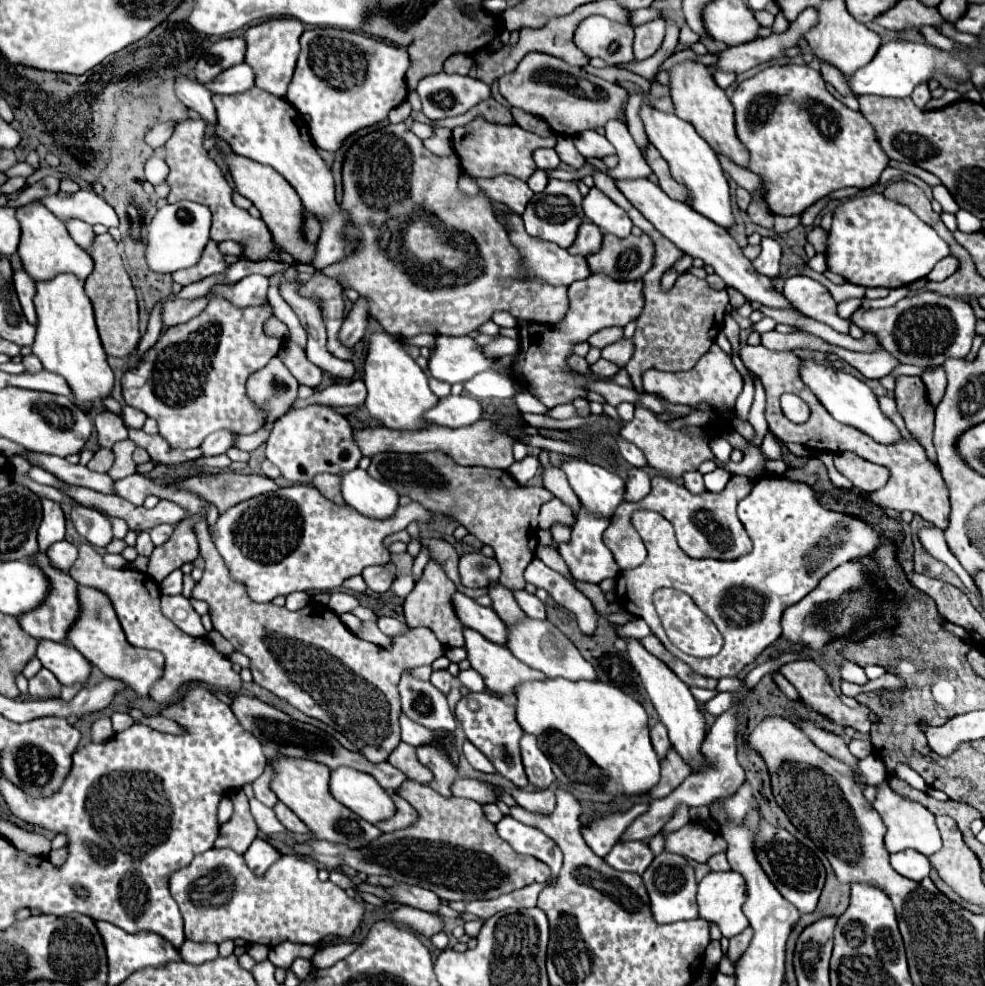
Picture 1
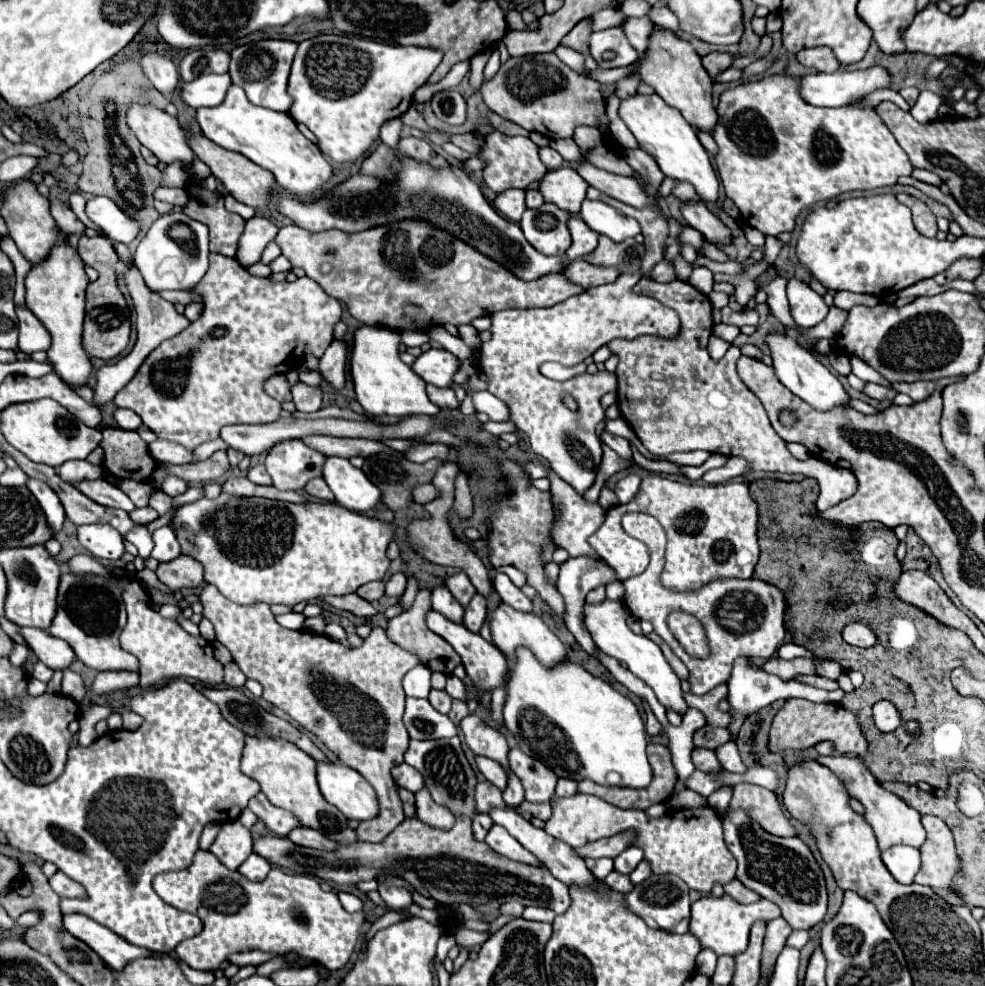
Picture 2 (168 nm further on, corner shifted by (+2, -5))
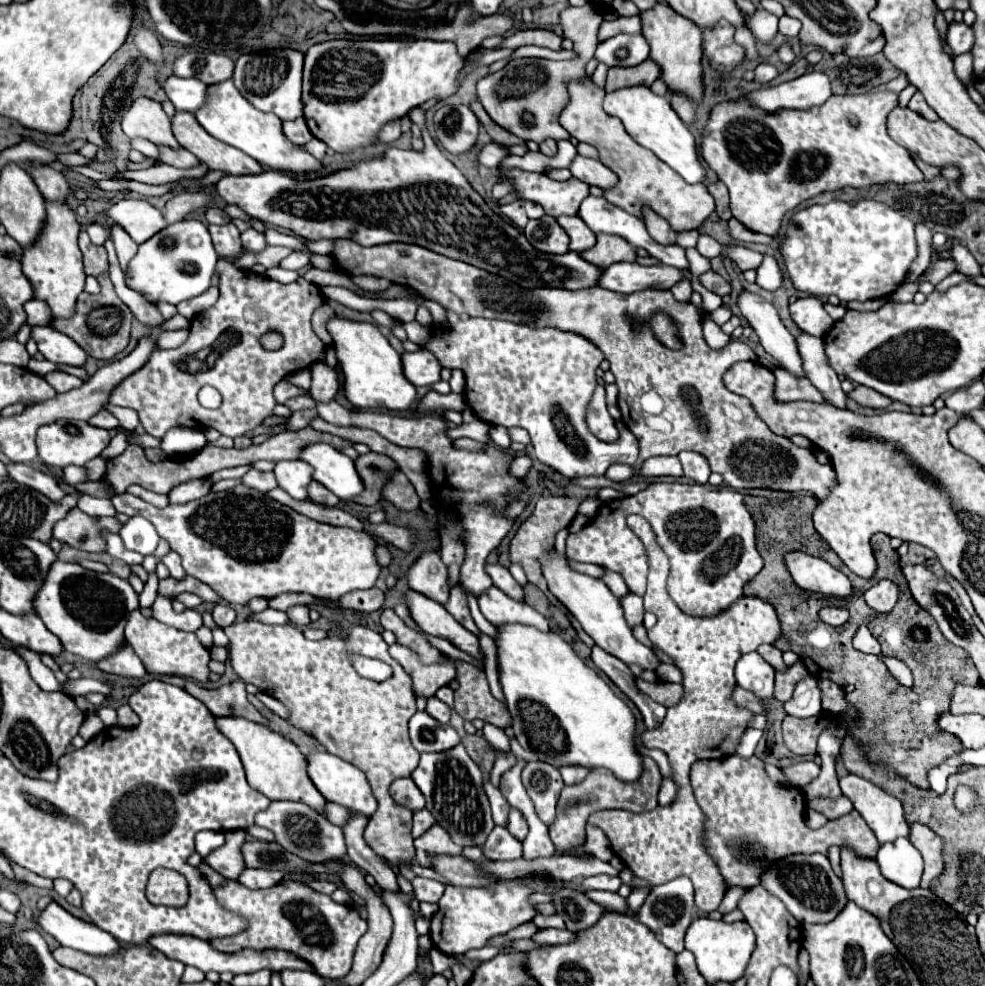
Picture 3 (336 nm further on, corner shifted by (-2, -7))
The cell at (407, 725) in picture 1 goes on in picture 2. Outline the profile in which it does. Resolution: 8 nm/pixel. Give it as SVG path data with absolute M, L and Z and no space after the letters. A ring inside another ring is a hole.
M458 736L444 738L444 740L426 740L426 742L410 740L410 748L404 760L424 776L424 786L430 790L430 796L434 802L446 806L456 818L462 818L462 816L474 818L478 814L476 802L474 802L474 788L478 780L470 762L464 756Z

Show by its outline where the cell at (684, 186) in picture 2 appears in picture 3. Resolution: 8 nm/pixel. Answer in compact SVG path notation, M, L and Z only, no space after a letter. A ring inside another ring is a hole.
M590 78L584 82L572 82L570 102L560 114L560 124L570 132L570 136L574 136L578 142L592 144L600 152L600 162L608 168L614 168L614 172L618 174L618 186L606 190L604 198L640 218L640 208L648 204L656 214L666 218L676 232L698 228L714 210L714 198L710 196L708 188L704 184L686 184L670 166L658 160L650 150L638 146L628 136L622 122L604 112L604 96L606 92L598 88Z

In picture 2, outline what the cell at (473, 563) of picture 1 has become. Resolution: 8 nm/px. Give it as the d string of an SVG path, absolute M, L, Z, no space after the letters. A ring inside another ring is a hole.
M458 572L458 574L450 576L450 578L446 578L444 582L446 582L448 590L452 592L452 596L460 602L460 606L466 608L468 602L470 602L470 598L472 598L474 592L476 592L476 588L470 584L470 578L468 578L464 572Z

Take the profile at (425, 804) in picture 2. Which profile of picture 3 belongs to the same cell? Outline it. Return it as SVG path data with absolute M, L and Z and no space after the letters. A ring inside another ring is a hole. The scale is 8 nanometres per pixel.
M434 824L420 838L416 838L414 846L416 846L416 860L420 866L430 866L430 860L426 856L428 852L434 852L434 854L462 852L462 848L458 848L458 844L454 844L454 840L450 840L450 836L446 834L446 830L440 824Z

